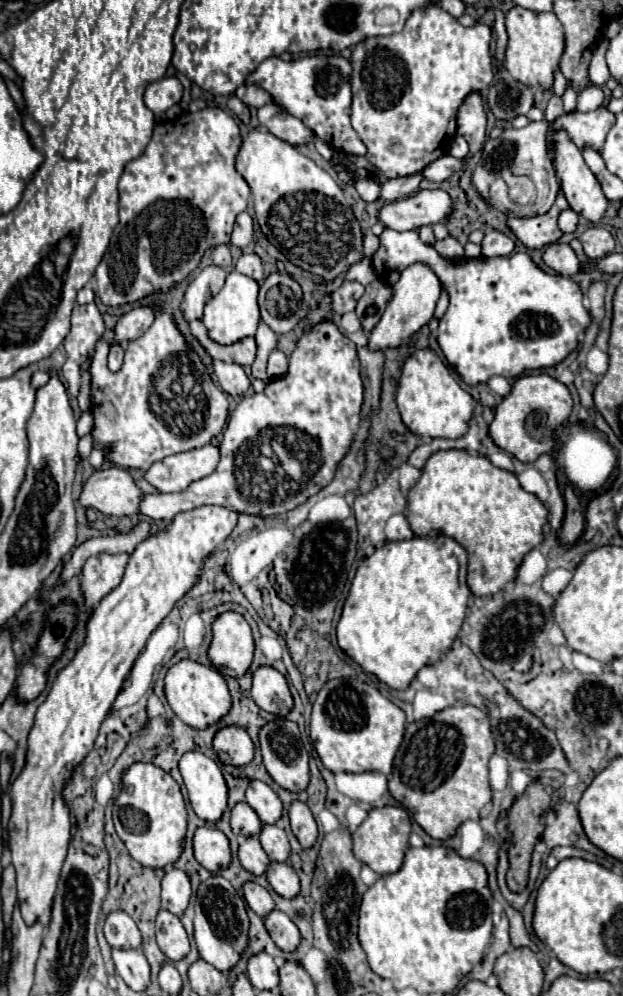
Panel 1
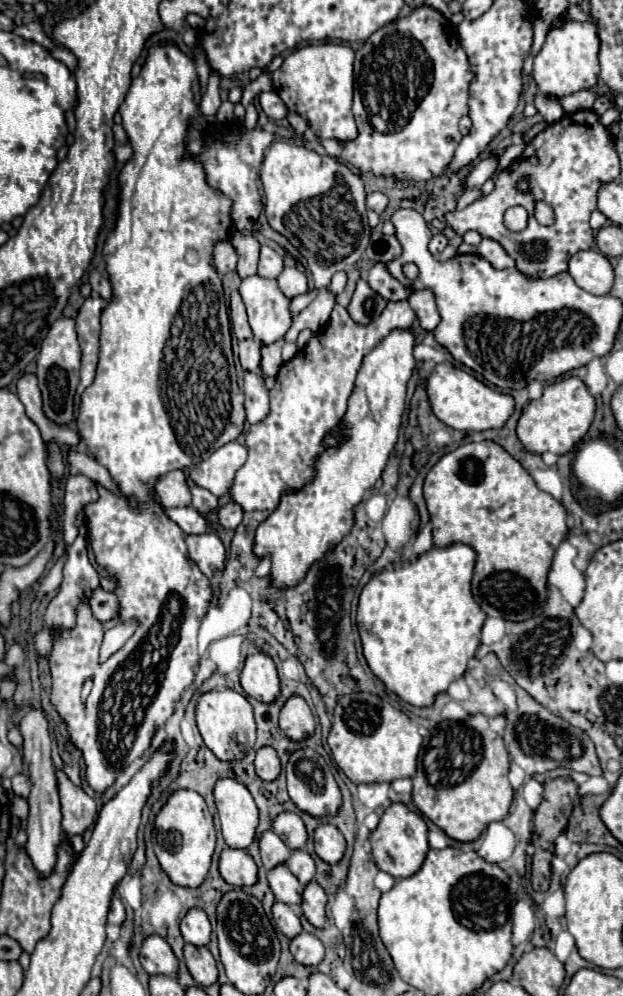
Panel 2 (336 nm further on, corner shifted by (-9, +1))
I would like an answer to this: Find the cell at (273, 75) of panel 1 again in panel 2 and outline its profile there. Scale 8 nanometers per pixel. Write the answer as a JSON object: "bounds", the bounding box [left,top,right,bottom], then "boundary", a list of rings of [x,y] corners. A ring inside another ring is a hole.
{"bounds":[271,44,357,140],"boundary":[[[345,44],[305,46],[289,54],[283,66],[271,74],[273,90],[281,96],[291,112],[303,116],[321,138],[355,140],[357,124],[351,112],[353,102],[353,48]]]}

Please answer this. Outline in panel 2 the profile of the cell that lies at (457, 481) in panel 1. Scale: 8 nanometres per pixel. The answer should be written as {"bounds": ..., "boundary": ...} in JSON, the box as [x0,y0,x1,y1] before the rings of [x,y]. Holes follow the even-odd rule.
{"bounds":[423,440,567,620],"boundary":[[[493,440],[463,444],[441,456],[425,478],[423,494],[433,524],[435,546],[443,548],[461,542],[477,552],[471,586],[473,596],[485,614],[503,616],[507,620],[527,620],[529,616],[541,614],[547,600],[547,570],[567,532],[567,512],[561,502],[539,490],[529,472]]]}

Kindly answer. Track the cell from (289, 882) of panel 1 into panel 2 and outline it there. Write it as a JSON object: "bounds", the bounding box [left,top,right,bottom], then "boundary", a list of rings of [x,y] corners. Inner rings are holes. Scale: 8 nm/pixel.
{"bounds":[303,882,327,928],"boundary":[[[309,882],[303,890],[303,916],[315,926],[321,928],[321,924],[325,924],[325,904],[327,904],[327,896],[323,892],[323,888],[317,882]]]}

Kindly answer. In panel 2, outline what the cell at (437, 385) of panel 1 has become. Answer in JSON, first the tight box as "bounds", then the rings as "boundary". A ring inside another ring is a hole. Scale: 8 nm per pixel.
{"bounds":[427,362,513,432],"boundary":[[[441,362],[435,366],[435,370],[427,380],[427,394],[433,414],[453,430],[483,432],[489,428],[501,428],[507,422],[507,418],[513,414],[513,398],[509,394],[499,394],[491,390],[489,386],[485,386],[465,370],[449,362]]]}

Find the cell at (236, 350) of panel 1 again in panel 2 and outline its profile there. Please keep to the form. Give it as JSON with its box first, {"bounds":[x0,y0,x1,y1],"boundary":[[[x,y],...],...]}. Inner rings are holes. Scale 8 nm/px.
{"bounds":[239,338,261,372],"boundary":[[[253,338],[241,340],[239,342],[239,362],[241,362],[243,370],[257,372],[259,364],[261,364],[261,344],[255,342]]]}

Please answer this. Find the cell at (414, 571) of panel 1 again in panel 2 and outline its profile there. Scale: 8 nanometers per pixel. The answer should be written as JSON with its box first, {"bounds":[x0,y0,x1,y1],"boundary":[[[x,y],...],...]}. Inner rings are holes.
{"bounds":[357,544,487,706],"boundary":[[[467,544],[431,548],[401,568],[375,574],[361,590],[357,628],[363,644],[363,656],[371,672],[387,686],[387,690],[413,706],[431,706],[435,694],[445,692],[453,680],[463,676],[467,662],[475,656],[487,614],[479,608],[471,594],[473,566],[475,552]]]}

